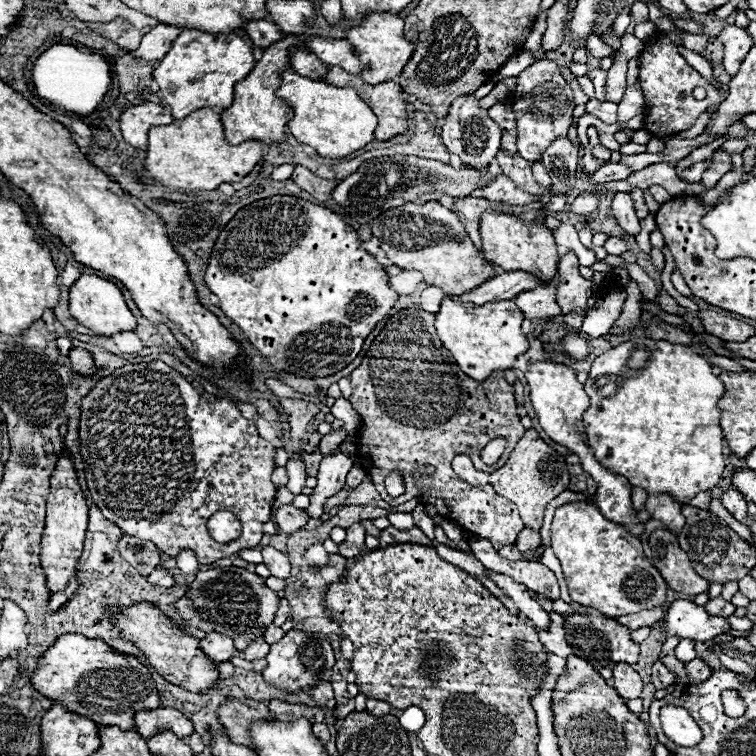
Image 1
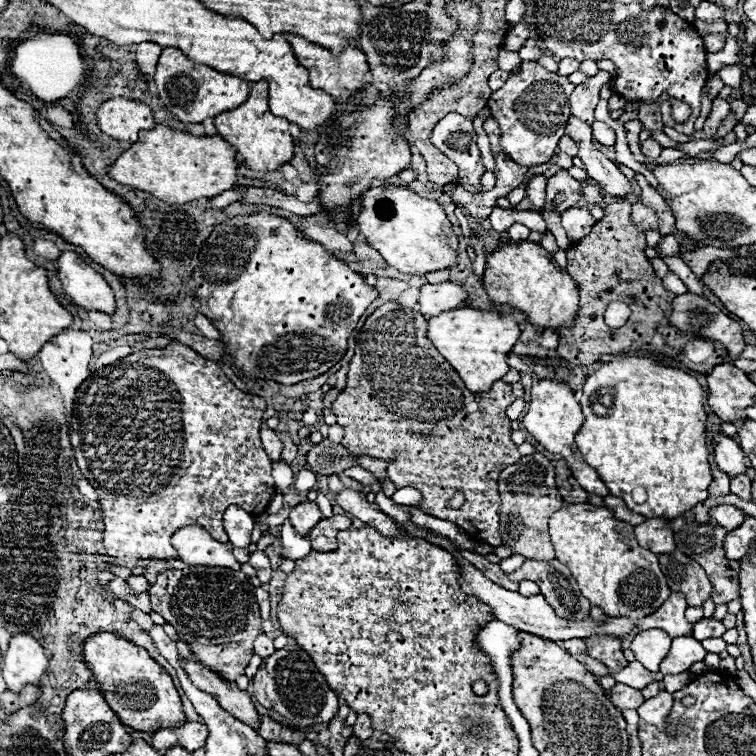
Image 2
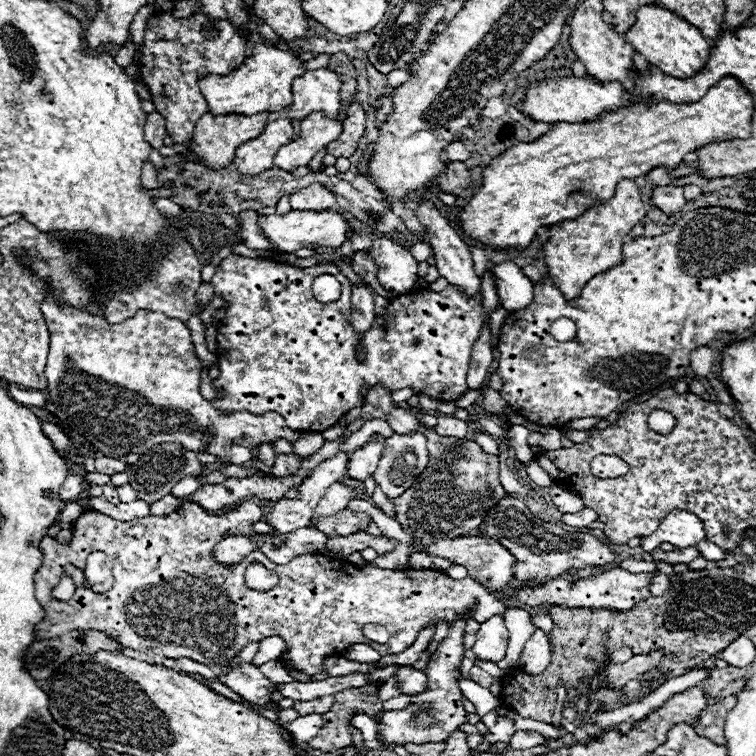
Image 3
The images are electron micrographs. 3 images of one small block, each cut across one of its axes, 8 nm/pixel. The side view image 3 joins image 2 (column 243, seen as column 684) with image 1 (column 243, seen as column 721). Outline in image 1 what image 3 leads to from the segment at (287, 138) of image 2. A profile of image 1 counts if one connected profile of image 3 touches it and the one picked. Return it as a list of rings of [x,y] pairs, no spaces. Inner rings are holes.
[[[286,36],[282,42],[272,44],[264,50],[264,56],[256,62],[254,70],[246,76],[246,80],[238,82],[234,86],[234,102],[230,108],[226,108],[222,116],[224,124],[224,136],[230,144],[238,146],[246,140],[260,140],[264,144],[278,144],[284,140],[284,128],[292,118],[290,106],[284,106],[280,98],[276,98],[276,90],[280,86],[280,70],[290,68],[288,66],[288,50],[292,46],[304,46],[306,36]]]

